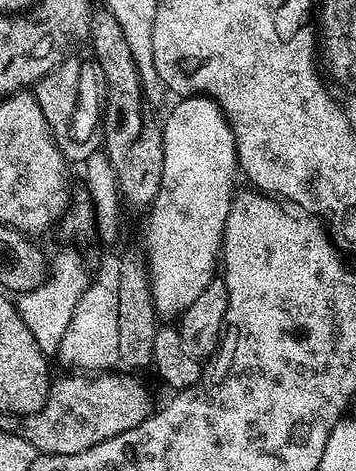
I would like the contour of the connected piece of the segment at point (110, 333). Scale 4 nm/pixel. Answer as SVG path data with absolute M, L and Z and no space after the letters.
M119 254L103 257L98 273L89 282L82 299L74 309L70 326L62 335L61 346L56 359L68 371L83 371L97 373L109 370L118 363L118 292L119 276L121 274L121 259Z

